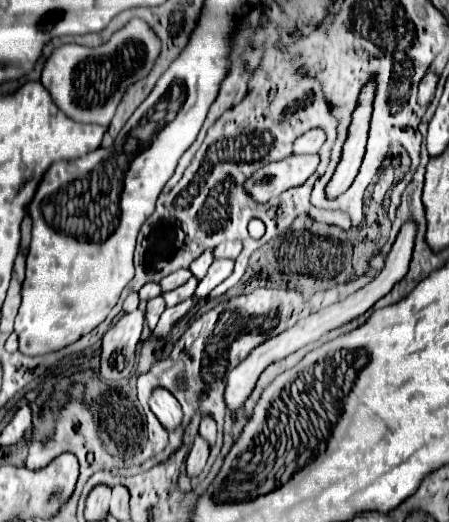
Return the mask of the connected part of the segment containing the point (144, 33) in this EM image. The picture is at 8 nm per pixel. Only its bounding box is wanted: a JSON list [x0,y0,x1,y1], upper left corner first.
[41,19,161,125]

